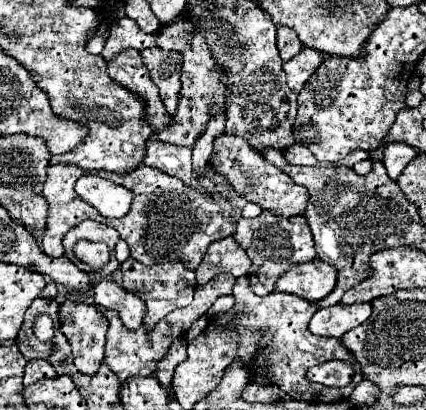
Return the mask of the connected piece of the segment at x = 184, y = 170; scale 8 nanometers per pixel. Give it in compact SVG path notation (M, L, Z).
M155 134L147 142L147 156L145 156L143 164L159 168L161 172L165 172L169 176L177 176L187 186L191 186L191 182L193 182L191 148L161 142L161 140L157 140Z

